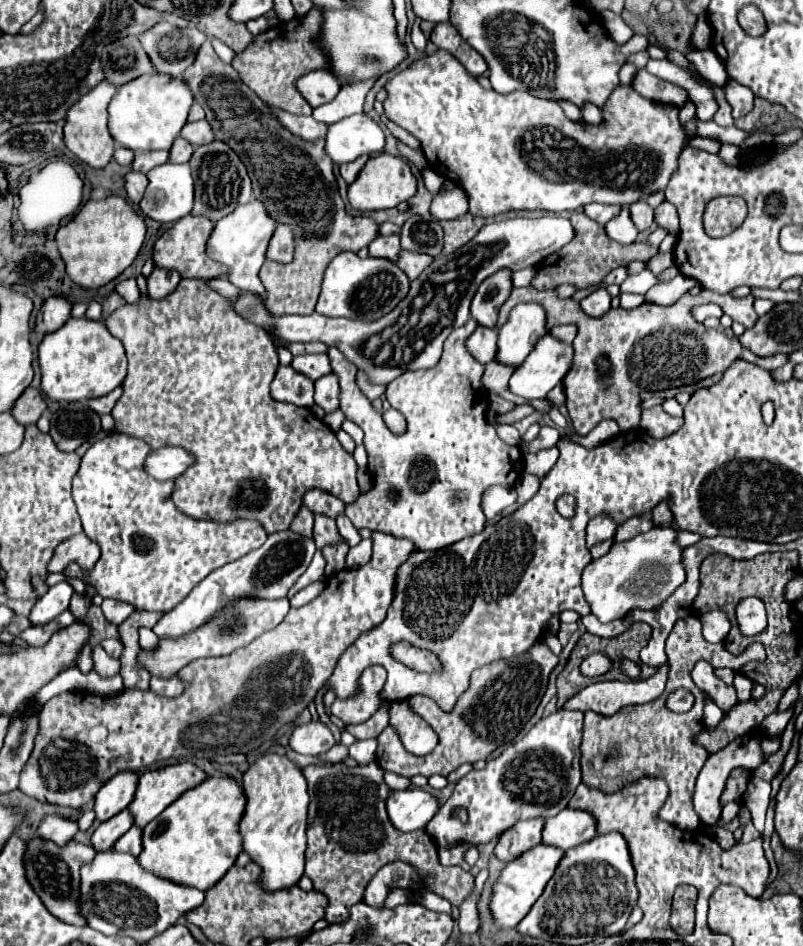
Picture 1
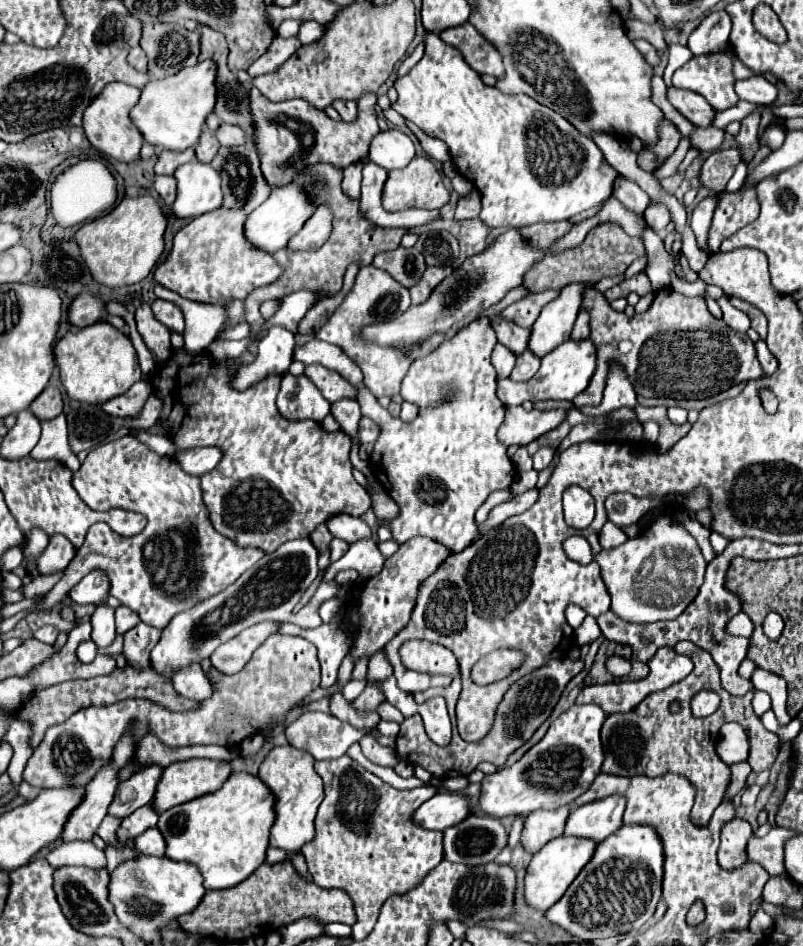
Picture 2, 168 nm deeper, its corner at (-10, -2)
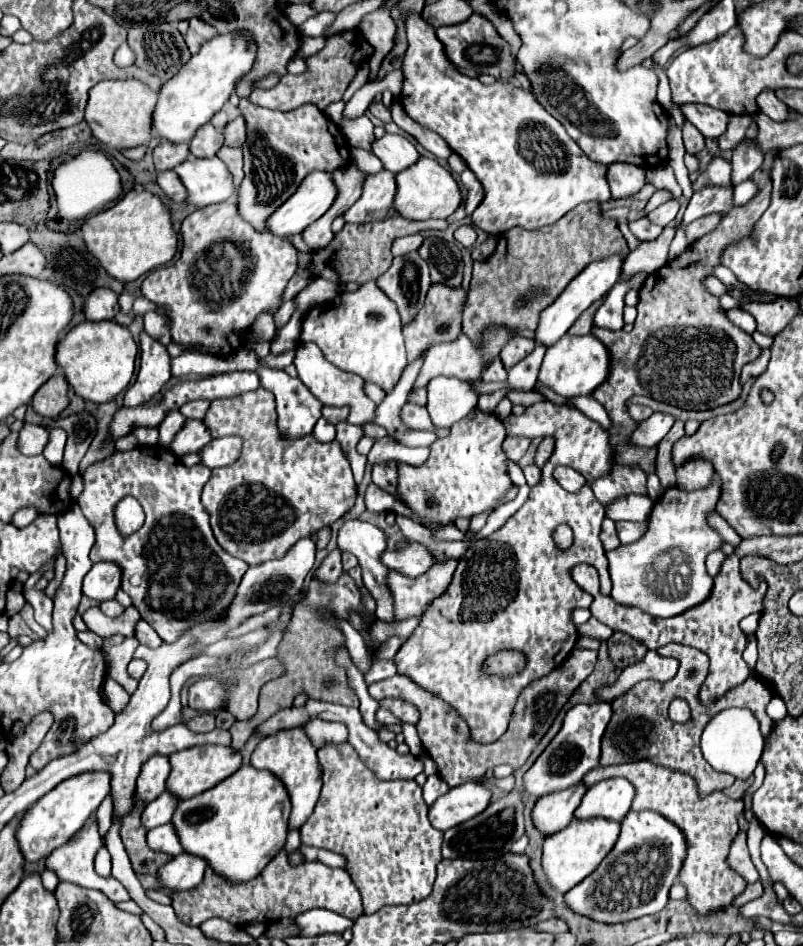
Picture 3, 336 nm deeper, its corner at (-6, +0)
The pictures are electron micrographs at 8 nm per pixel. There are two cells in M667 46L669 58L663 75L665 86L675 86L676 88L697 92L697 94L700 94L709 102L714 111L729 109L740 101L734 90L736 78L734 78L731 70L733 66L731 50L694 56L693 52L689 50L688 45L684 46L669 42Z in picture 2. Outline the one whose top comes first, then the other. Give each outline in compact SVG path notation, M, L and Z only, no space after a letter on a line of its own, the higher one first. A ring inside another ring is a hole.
M668 43L667 53L668 53L668 63L666 65L663 82L665 82L665 86L672 86L671 78L673 78L673 74L675 70L683 67L688 61L690 61L694 55L688 48L688 45L680 45L677 43Z
M731 50L720 53L694 56L683 67L675 70L672 86L697 92L714 108L714 111L729 109L740 98L734 90Z

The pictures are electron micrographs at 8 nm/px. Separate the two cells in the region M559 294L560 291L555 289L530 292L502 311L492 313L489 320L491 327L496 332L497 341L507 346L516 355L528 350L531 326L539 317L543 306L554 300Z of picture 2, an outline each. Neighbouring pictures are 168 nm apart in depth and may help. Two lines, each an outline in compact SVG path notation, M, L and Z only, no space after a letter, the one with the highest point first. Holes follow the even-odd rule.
M547 289L543 292L530 292L521 300L513 302L499 313L504 319L512 320L522 328L531 329L539 313L547 303L559 296L560 291Z
M499 312L492 313L489 320L491 327L495 330L497 341L507 346L516 355L525 352L528 346L528 339L530 336L530 329L522 328L521 326L512 322L512 320L504 319Z

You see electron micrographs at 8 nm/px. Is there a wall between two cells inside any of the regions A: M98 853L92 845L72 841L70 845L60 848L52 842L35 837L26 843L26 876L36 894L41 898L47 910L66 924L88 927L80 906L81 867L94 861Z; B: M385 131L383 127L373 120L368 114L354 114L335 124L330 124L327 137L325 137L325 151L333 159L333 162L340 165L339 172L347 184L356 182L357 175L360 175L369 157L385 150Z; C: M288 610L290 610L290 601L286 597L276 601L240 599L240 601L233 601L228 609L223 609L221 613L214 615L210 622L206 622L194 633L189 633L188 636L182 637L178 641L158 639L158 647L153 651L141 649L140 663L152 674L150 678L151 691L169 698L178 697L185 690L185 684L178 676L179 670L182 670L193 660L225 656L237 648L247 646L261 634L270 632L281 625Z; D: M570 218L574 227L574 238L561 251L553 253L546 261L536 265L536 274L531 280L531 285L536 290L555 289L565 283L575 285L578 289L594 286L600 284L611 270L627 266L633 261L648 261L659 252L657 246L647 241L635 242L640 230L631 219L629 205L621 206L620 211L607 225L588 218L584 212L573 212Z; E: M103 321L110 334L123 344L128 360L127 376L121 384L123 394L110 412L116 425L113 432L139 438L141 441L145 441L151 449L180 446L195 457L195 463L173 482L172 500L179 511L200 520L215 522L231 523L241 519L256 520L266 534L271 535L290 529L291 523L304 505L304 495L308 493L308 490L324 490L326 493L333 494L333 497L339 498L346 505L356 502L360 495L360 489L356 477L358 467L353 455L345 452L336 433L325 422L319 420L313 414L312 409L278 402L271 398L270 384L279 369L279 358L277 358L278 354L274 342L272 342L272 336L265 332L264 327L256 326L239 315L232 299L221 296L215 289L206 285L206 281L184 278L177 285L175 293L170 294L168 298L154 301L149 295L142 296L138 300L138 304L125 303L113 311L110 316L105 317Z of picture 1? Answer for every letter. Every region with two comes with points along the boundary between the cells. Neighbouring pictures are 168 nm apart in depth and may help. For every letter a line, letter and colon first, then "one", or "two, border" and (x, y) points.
A: one
B: two, border (368, 157), (363, 154), (340, 165)
C: two, border (177, 673), (173, 673), (168, 677), (163, 677), (159, 674), (152, 675)
D: two, border (605, 225), (605, 232), (613, 240), (623, 244), (634, 242)
E: one

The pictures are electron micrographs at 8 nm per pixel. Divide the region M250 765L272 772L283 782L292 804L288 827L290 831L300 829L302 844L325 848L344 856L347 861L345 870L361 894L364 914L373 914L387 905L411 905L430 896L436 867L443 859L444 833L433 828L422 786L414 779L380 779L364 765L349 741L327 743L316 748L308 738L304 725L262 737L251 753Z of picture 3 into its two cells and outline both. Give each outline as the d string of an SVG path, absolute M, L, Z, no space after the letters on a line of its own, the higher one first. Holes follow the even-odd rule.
M302 726L279 730L275 734L262 737L251 753L250 765L259 770L272 772L282 781L291 799L292 810L289 816L289 830L300 829L317 805L323 786L322 769L318 759L318 748L315 747Z
M349 741L321 746L318 759L323 786L317 805L300 827L301 843L344 856L347 861L345 870L361 894L364 914L373 914L387 905L411 905L430 896L436 867L443 859L444 833L433 828L428 818L430 807L424 801L422 786L414 779L380 779L364 765Z

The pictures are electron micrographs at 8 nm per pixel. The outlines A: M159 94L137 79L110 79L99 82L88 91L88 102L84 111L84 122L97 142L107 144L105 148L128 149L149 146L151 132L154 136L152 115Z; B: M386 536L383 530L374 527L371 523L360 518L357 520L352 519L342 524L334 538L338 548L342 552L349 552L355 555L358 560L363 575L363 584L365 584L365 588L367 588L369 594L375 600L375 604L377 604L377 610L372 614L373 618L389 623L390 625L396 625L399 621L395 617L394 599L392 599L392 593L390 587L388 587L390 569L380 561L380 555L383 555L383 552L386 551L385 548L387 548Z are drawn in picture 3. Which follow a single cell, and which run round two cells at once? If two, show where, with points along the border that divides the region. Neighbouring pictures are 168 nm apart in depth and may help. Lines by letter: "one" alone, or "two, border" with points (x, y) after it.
A: one
B: one

